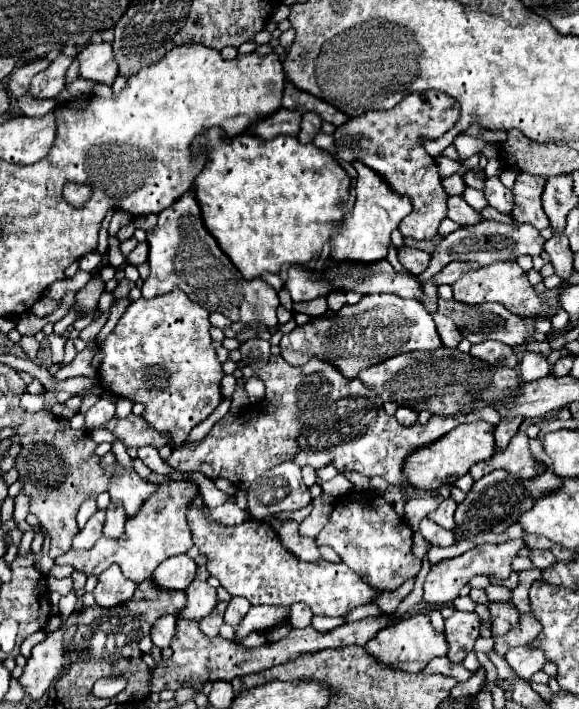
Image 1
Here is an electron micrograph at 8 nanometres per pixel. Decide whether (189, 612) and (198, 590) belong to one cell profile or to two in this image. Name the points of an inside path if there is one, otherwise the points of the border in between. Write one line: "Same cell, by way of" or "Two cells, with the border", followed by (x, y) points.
Same cell, by way of (194, 601)

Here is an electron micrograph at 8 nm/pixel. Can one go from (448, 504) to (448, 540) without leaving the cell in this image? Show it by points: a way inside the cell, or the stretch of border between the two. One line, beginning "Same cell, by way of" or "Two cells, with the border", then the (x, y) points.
Two cells, with the border (427, 517), (430, 520), (436, 522), (436, 524), (440, 525), (442, 528), (445, 528), (446, 530), (455, 531)

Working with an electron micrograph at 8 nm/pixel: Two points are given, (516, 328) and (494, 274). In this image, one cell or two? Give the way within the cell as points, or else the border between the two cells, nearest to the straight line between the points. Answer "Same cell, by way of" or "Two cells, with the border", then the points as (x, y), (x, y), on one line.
Two cells, with the border (453, 299), (459, 303), (469, 305), (498, 301), (506, 306), (512, 314), (525, 319)

